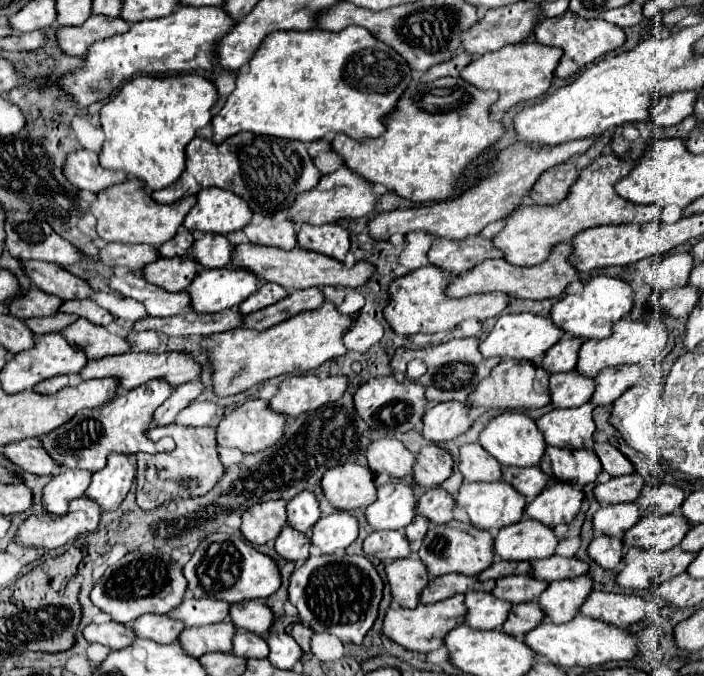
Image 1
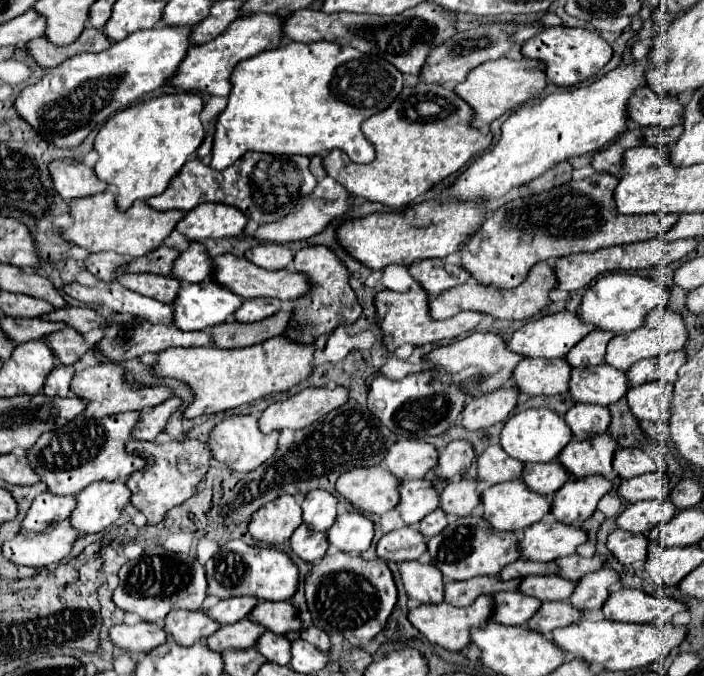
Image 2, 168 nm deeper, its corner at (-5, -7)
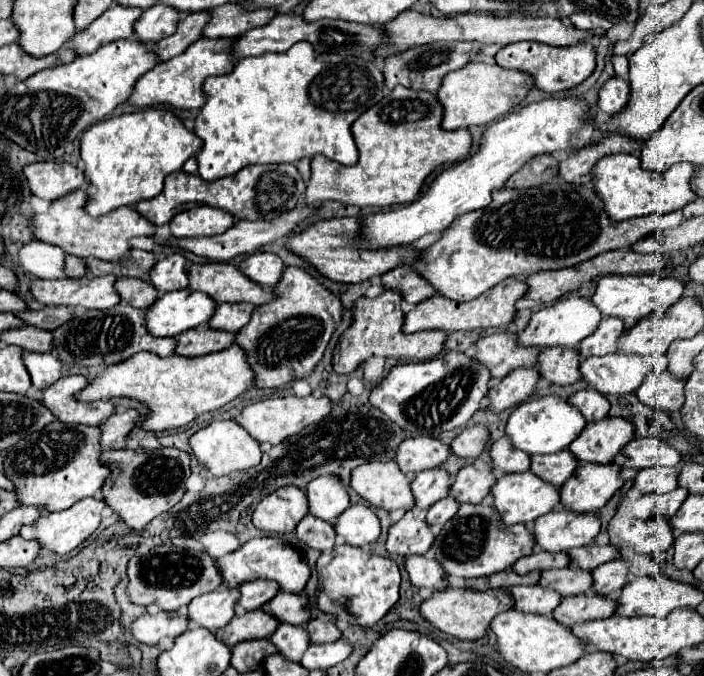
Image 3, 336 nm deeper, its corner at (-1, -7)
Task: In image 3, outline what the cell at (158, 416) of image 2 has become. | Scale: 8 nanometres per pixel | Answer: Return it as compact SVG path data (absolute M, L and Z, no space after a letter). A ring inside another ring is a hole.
M127 409L127 411L117 411L113 413L107 421L103 421L99 425L101 435L99 435L99 445L101 449L123 449L127 435L131 433L131 429L139 423L139 413L135 409Z

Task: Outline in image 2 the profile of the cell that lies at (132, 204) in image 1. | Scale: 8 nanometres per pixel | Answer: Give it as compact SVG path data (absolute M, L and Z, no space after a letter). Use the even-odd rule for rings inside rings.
M105 191L99 195L71 201L71 215L73 215L73 225L63 231L63 239L89 249L91 253L115 251L129 259L135 259L155 251L165 241L165 237L169 237L175 225L185 217L185 211L179 209L157 211L151 209L145 201L135 201L133 207L121 211L117 207L117 197L113 195L113 191Z

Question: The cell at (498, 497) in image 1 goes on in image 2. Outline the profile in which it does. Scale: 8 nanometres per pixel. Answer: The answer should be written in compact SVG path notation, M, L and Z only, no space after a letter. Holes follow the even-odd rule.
M521 479L515 481L507 481L507 483L497 483L487 487L481 493L481 505L483 505L483 519L497 531L511 531L515 535L521 535L529 525L541 521L549 509L551 509L551 501L543 495L535 495L533 491L527 491L527 487L523 487Z

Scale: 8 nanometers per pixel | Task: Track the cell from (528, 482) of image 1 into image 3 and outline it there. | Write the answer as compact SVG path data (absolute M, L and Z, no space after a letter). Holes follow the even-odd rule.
M569 449L551 455L533 455L531 457L531 471L539 475L543 481L561 487L579 467L579 461Z

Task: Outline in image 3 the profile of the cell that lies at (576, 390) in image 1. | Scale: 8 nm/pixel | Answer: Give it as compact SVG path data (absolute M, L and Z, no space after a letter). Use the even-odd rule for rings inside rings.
M623 351L603 355L603 357L587 357L581 363L583 381L603 395L623 395L633 393L647 373L667 369L669 359L653 357L653 355L627 355Z

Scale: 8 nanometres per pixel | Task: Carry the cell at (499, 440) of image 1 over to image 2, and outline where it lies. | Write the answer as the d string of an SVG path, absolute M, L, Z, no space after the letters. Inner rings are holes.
M547 407L519 411L511 415L501 429L503 451L521 463L549 463L559 455L559 451L569 441L571 441L571 433L567 431L567 423L563 423L563 417Z

